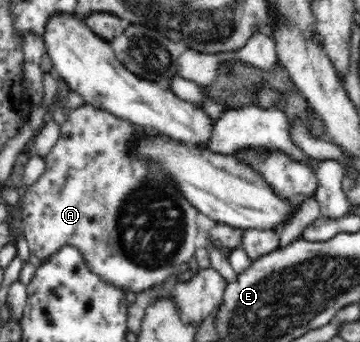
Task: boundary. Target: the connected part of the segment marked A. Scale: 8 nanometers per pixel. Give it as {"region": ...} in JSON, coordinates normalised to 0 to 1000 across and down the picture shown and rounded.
{"region":[[[242,301],[225,307],[225,313],[214,313],[214,319],[197,319],[186,330],[186,354],[167,371],[172,383],[164,392],[164,406],[158,406],[158,418],[142,430],[142,442],[125,459],[128,480],[119,512],[92,541],[75,547],[69,573],[58,579],[64,623],[61,670],[83,740],[100,746],[114,763],[131,763],[175,716],[206,716],[228,740],[233,766],[264,804],[272,804],[297,827],[311,827],[331,845],[369,851],[378,860],[397,857],[403,845],[419,845],[428,833],[442,833],[464,810],[475,810],[475,804],[489,801],[494,789],[514,781],[525,757],[542,746],[542,728],[547,728],[542,711],[547,711],[553,670],[542,646],[547,646],[547,629],[553,629],[550,611],[542,611],[536,596],[525,594],[508,576],[489,535],[472,518],[464,518],[439,482],[411,477],[411,471],[400,471],[400,459],[378,459],[378,453],[361,447],[361,430],[392,398],[442,398],[444,392],[431,389],[431,395],[417,395],[417,383],[381,374],[381,368],[358,363],[344,348],[319,342],[311,330]]]}

